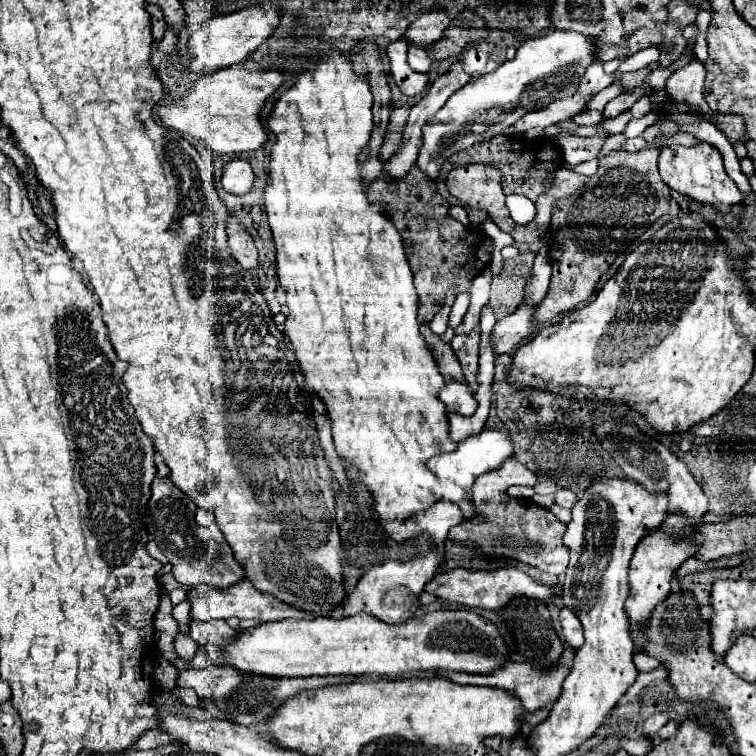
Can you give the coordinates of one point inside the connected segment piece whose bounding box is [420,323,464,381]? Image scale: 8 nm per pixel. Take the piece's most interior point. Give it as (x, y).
(449, 366)

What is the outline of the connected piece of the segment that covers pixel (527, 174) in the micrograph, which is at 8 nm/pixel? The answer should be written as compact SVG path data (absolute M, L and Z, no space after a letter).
M496 135L492 139L486 139L482 143L472 145L472 149L464 149L464 151L452 155L452 159L442 165L442 171L440 171L440 177L436 179L436 185L438 185L438 191L448 199L448 189L446 189L448 171L452 171L458 165L466 165L466 163L488 163L488 165L498 167L504 173L506 195L520 193L520 195L526 195L528 199L536 201L542 193L546 193L552 187L552 179L554 179L554 173L556 173L560 161L562 161L560 151L558 151L558 147L554 147L552 141L538 139L538 143L534 143L528 139L512 139L506 135Z

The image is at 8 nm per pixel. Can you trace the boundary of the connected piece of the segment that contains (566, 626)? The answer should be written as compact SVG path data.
M562 607L562 611L560 611L560 625L562 625L562 635L564 635L566 645L576 651L584 643L580 621L576 619L576 615L570 609Z

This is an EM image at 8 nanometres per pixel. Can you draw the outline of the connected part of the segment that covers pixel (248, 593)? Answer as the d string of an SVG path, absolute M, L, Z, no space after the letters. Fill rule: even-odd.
M248 579L238 581L236 585L228 587L228 589L212 589L210 585L198 585L192 587L186 595L186 599L192 605L192 619L194 621L208 621L208 619L228 619L228 617L238 617L238 619L258 619L258 621L280 621L280 619L310 619L314 615L304 613L300 609L294 609L282 601L278 601L274 595L270 593L260 593L256 591Z

